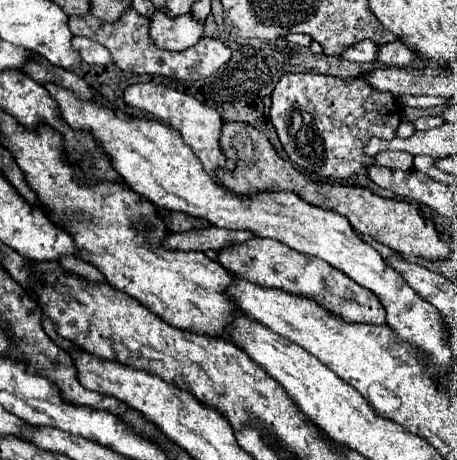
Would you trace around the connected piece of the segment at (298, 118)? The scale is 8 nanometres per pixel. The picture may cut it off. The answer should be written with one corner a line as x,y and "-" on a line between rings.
284,74
272,92
272,108
270,108
270,120
276,128
276,134
290,162
298,168
304,168
312,176
320,176
324,180
346,180
372,164
398,168
398,170
412,170
414,156
410,156
408,152
380,152
374,158
370,158
362,150
364,142
374,136
392,140
400,124
400,114
402,114
402,108
392,94
374,90
362,78
342,80
342,78
322,76
322,74

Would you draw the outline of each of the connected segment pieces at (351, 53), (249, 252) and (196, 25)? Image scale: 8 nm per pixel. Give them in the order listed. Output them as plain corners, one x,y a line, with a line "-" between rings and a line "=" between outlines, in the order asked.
362,40
362,42
354,44
354,46
350,46
348,50
344,50
342,58
362,64
362,62
374,62
376,54
378,54
378,46
374,42
370,42
370,40
=
250,238
242,244
222,248
218,252
216,260
226,270
234,272
236,276
240,276
248,282
254,282
254,284
266,286
266,288
278,288
288,294
308,298
346,322
360,322
360,324
374,324
374,326
384,324
386,312
384,312
380,300
370,290
362,288
360,284
350,280
346,274
332,268
328,262
314,258
314,256
304,256
292,248
286,248
278,240
=
154,12
150,20
150,38
158,48
186,50
202,38
204,24
194,20
190,14
168,18
164,12

